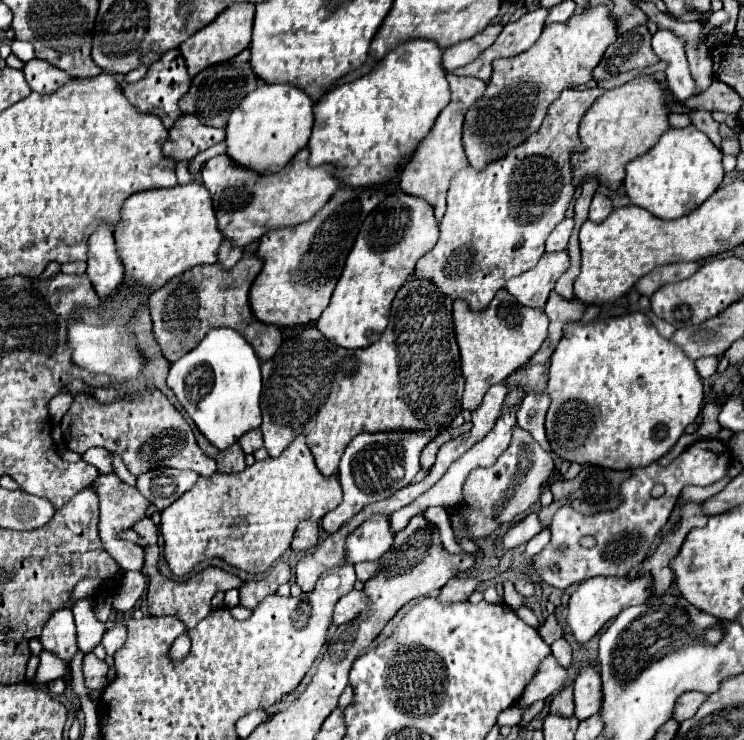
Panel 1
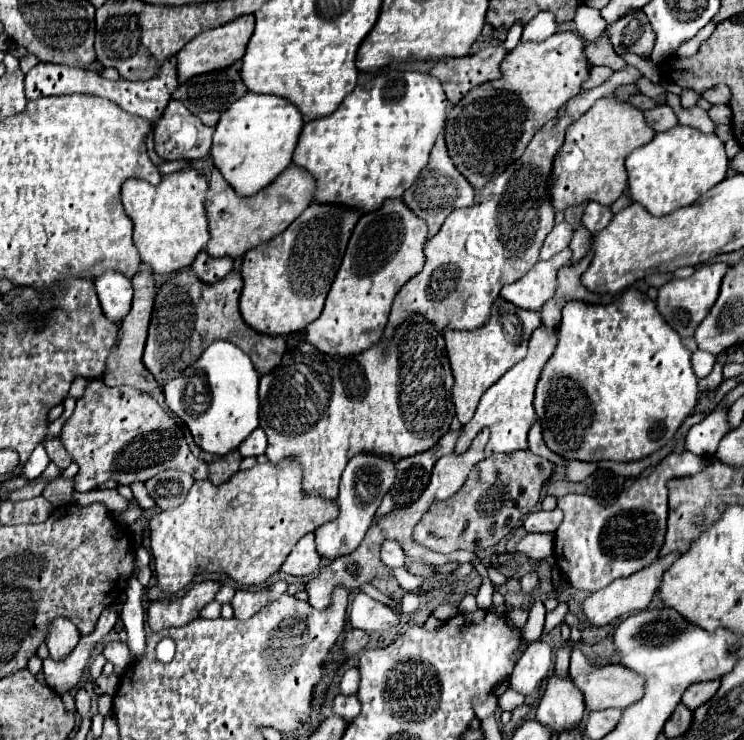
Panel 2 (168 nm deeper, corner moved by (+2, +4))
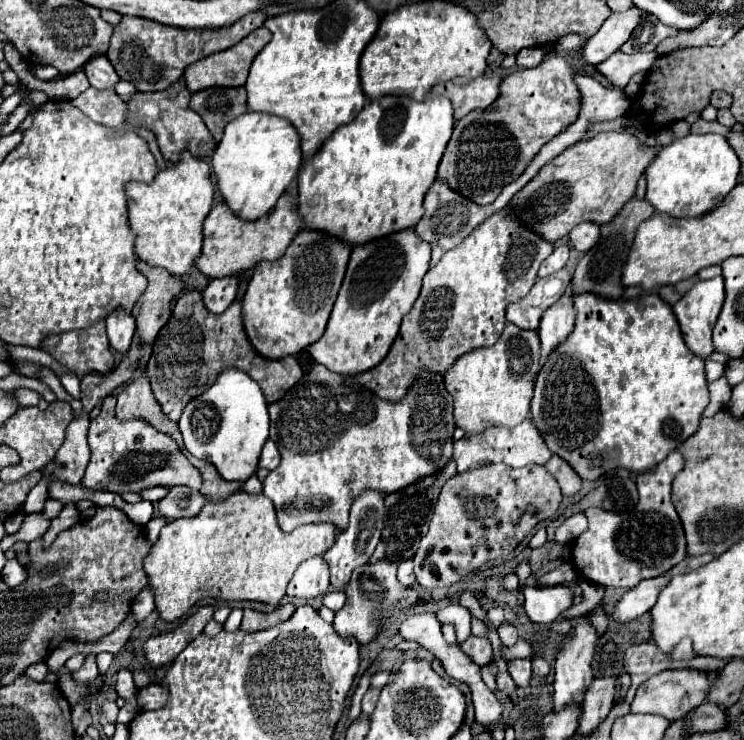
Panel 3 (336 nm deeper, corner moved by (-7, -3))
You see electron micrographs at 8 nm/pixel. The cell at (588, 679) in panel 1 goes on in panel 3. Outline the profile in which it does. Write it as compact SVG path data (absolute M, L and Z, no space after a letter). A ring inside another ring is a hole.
M662 671L654 677L650 677L648 681L644 681L634 695L634 701L630 705L632 713L652 713L652 715L662 715L668 721L676 721L676 719L684 719L688 711L692 711L694 707L702 705L706 701L706 687L710 687L712 679L710 675L702 673L702 671Z

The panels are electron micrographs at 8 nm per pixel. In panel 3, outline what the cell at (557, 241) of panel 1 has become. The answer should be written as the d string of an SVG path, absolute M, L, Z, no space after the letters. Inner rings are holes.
M560 245L560 247L556 247L556 249L552 251L552 255L540 265L538 275L540 275L540 277L546 277L546 275L556 273L558 269L562 269L562 267L566 265L568 255L570 255L570 245Z

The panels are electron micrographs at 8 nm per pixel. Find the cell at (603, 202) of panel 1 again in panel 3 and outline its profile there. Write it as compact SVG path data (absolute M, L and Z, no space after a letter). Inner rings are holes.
M584 221L580 225L576 225L572 231L570 231L570 243L574 249L578 251L588 251L590 247L594 247L600 239L600 225L598 223L592 223L592 221Z

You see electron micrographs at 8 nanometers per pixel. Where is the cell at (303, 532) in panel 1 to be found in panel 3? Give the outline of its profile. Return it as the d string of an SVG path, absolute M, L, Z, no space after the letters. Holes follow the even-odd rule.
M316 555L306 559L294 573L292 581L288 583L288 595L300 599L312 599L318 595L328 593L330 589L330 571L328 563Z

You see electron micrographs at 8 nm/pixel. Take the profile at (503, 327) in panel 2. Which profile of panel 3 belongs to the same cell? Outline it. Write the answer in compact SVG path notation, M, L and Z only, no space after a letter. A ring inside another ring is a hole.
M508 323L500 339L492 347L472 349L460 355L450 371L446 371L444 383L454 397L454 423L464 429L466 435L482 433L490 423L502 423L514 427L526 419L532 399L532 379L538 371L540 339L536 331L520 329Z

